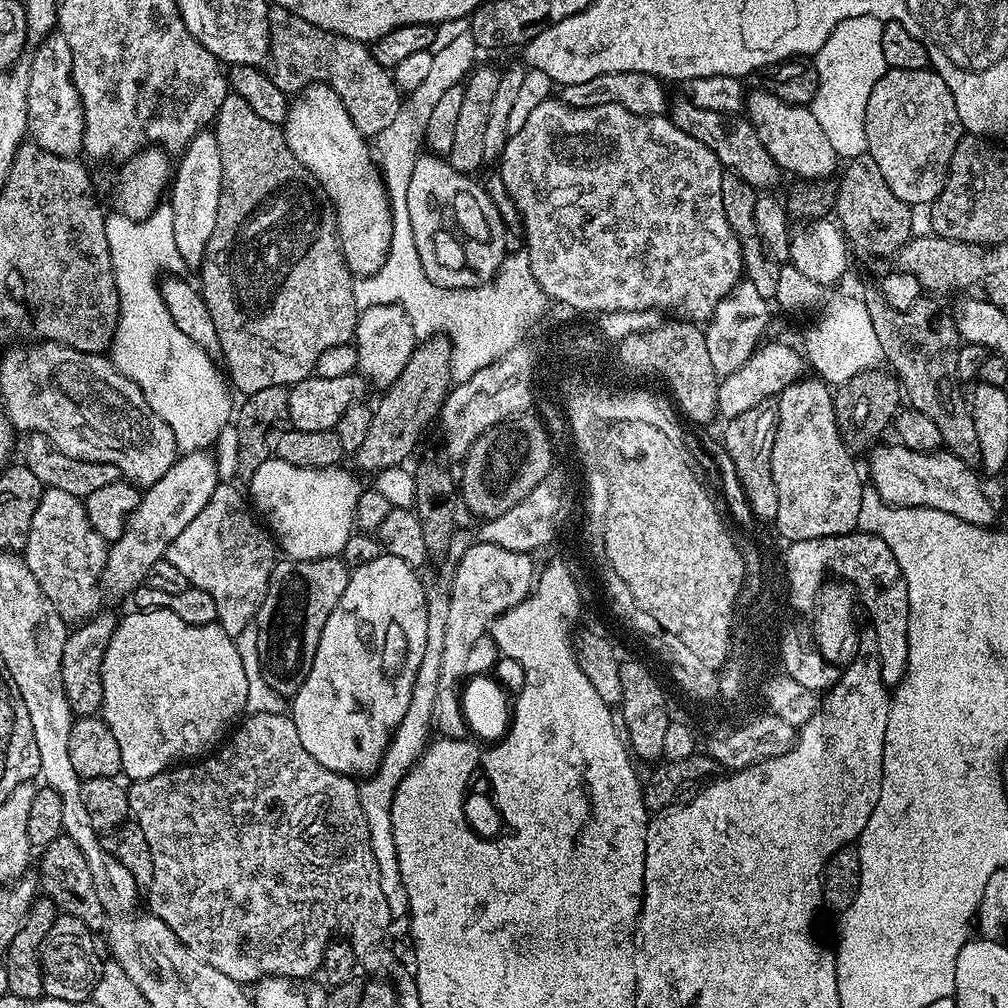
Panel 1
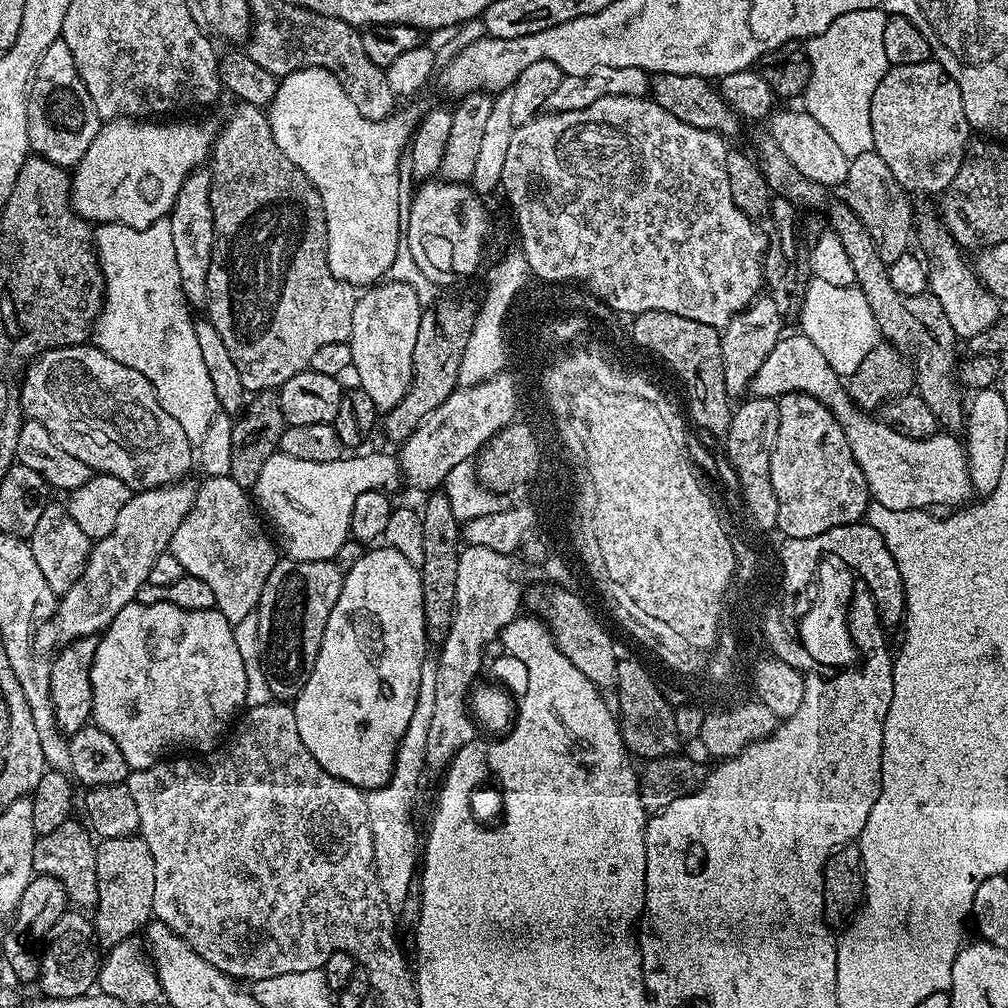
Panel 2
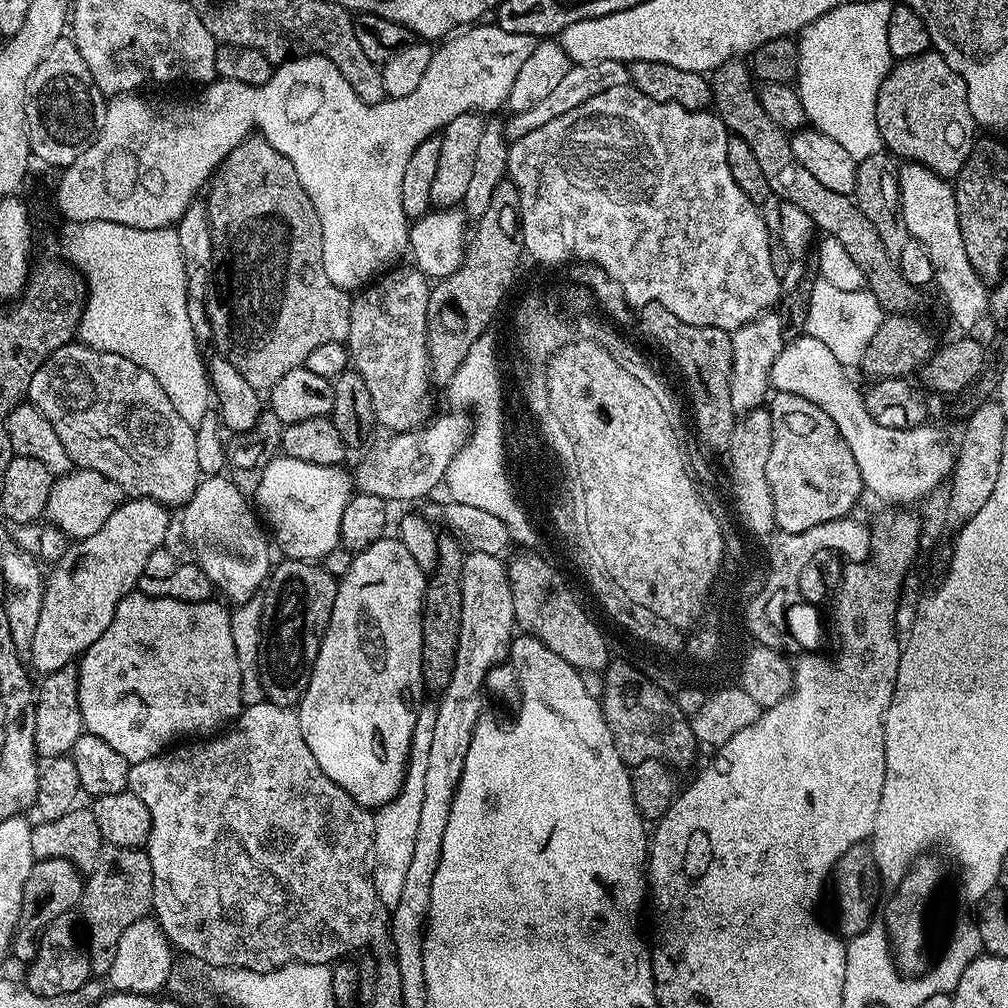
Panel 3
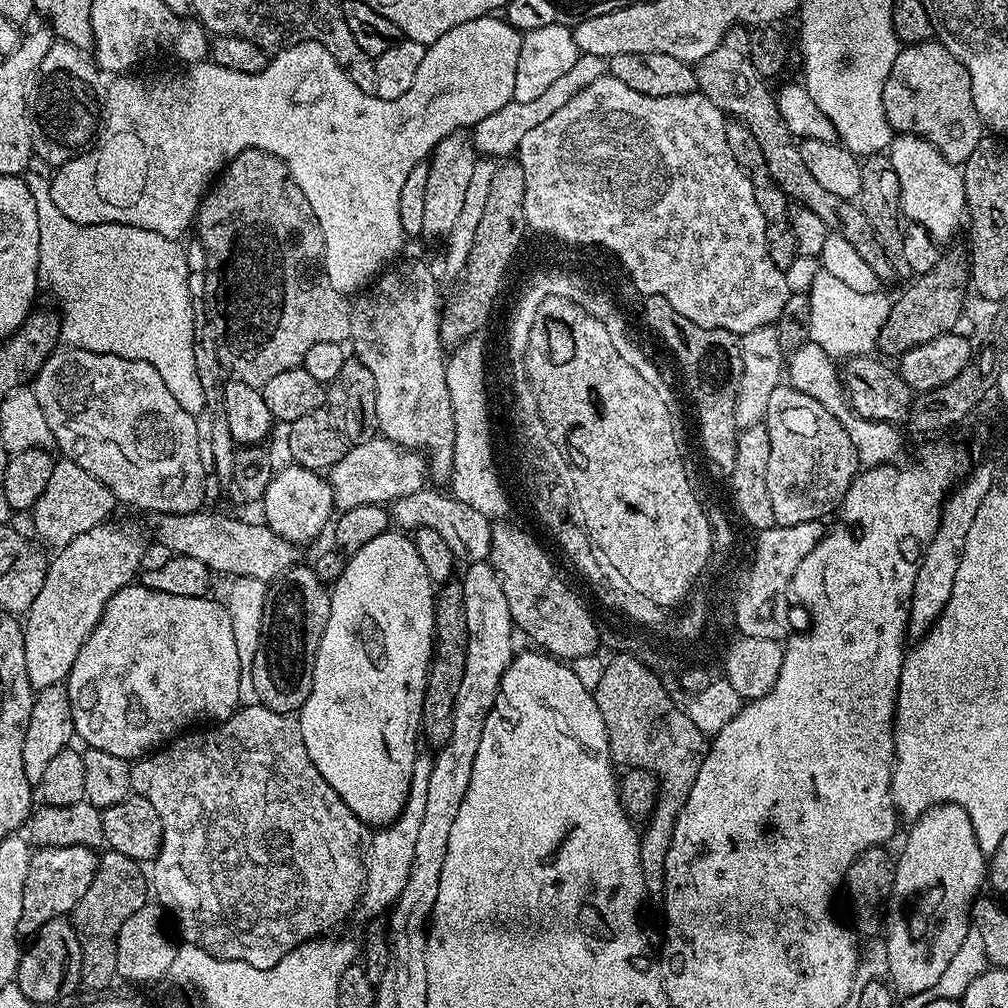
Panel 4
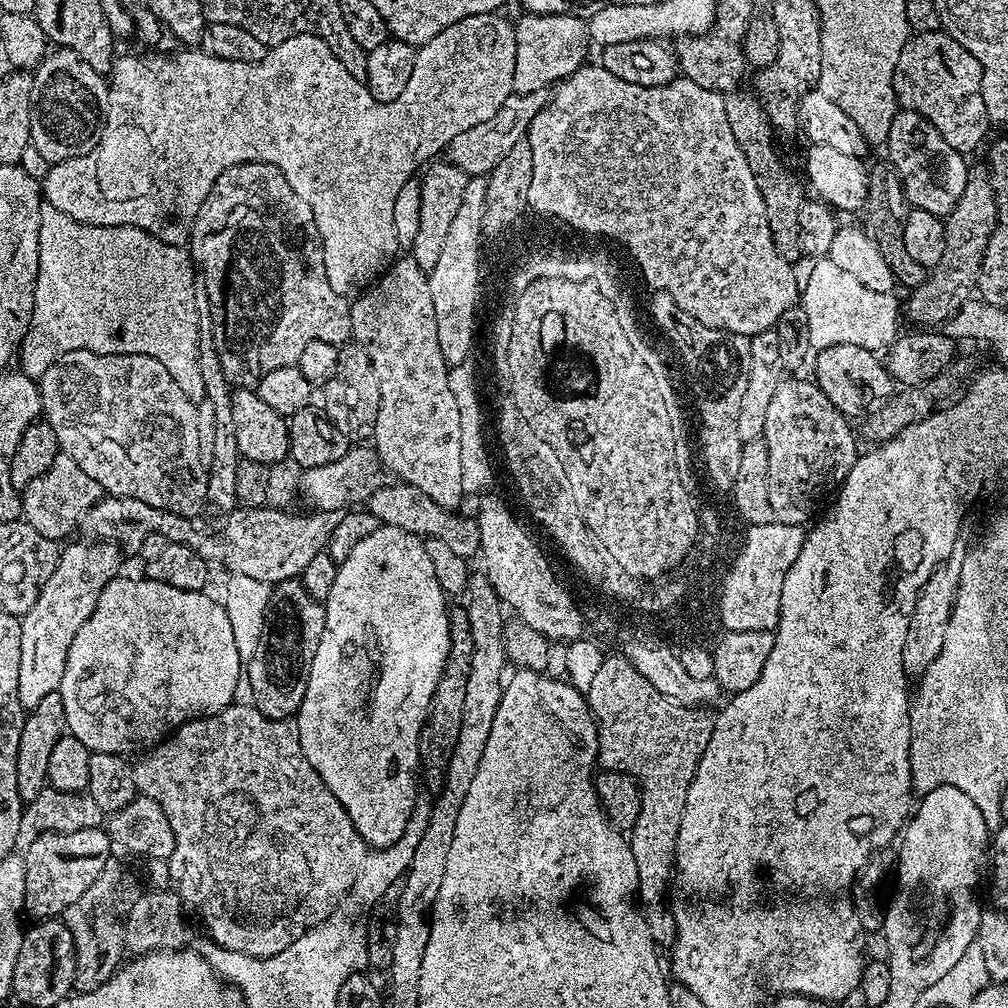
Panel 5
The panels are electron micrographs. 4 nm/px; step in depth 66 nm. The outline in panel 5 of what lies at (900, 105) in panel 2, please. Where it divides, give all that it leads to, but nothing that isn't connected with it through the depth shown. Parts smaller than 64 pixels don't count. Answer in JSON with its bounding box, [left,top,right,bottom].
[892,31,990,154]

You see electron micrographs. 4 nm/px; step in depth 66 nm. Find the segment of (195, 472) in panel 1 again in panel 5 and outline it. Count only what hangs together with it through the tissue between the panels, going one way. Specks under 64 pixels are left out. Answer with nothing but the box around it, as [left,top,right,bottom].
[16,542,120,710]

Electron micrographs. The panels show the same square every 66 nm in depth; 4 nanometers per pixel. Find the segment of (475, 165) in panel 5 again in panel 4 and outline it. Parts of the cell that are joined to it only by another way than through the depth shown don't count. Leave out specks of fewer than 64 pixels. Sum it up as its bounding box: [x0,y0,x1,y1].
[470,54,605,158]

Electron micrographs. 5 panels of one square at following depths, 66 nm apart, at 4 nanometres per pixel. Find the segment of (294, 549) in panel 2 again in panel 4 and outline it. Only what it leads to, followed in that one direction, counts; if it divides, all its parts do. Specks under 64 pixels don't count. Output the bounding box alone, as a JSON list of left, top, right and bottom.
[262,466,334,542]

